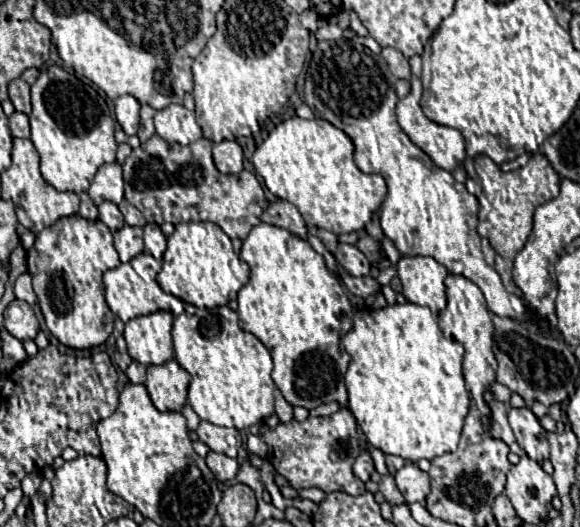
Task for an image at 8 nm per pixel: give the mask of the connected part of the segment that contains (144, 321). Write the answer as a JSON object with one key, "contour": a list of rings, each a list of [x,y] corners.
{"contour":[[[155,312],[129,320],[123,336],[131,360],[143,366],[159,366],[173,360],[171,324],[173,316],[169,312]]]}

